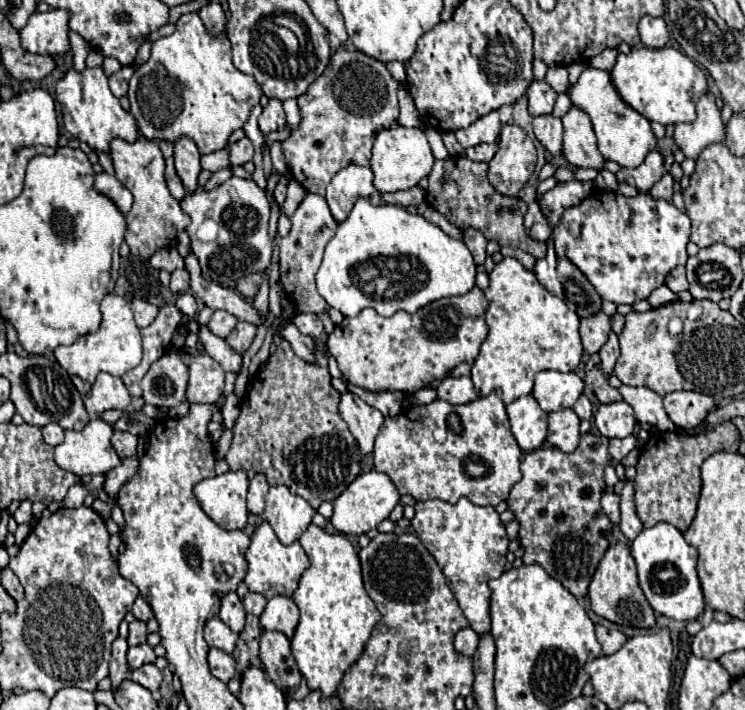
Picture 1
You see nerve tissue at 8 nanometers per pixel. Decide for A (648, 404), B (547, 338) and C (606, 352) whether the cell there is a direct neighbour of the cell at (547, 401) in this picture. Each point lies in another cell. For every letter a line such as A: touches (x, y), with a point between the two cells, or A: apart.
A: apart
B: touches (548, 369)
C: apart

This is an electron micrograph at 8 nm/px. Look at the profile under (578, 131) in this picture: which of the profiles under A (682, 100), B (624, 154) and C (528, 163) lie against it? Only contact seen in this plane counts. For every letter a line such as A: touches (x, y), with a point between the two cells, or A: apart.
A: apart
B: touches (592, 128)
C: apart

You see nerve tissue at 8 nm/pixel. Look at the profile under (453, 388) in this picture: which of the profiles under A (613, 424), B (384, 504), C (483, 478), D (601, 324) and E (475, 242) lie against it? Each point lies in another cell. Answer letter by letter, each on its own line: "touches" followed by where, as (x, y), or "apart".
A: apart
B: apart
C: touches (457, 403)
D: apart
E: apart

